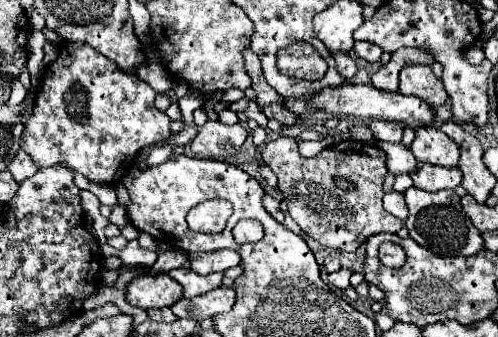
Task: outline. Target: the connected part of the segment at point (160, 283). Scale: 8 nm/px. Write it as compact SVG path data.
M167 273L141 275L127 285L127 301L141 309L171 307L183 297L183 287Z

